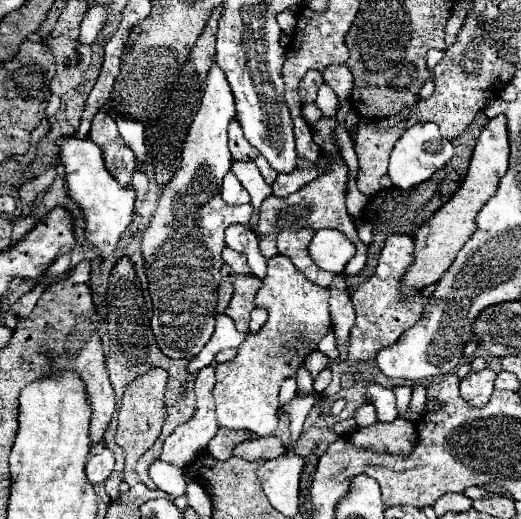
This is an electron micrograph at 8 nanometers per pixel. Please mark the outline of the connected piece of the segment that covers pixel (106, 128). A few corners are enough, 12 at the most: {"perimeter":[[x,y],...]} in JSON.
{"perimeter":[[103,106],[89,138],[105,152],[107,170],[131,186],[135,156]]}

